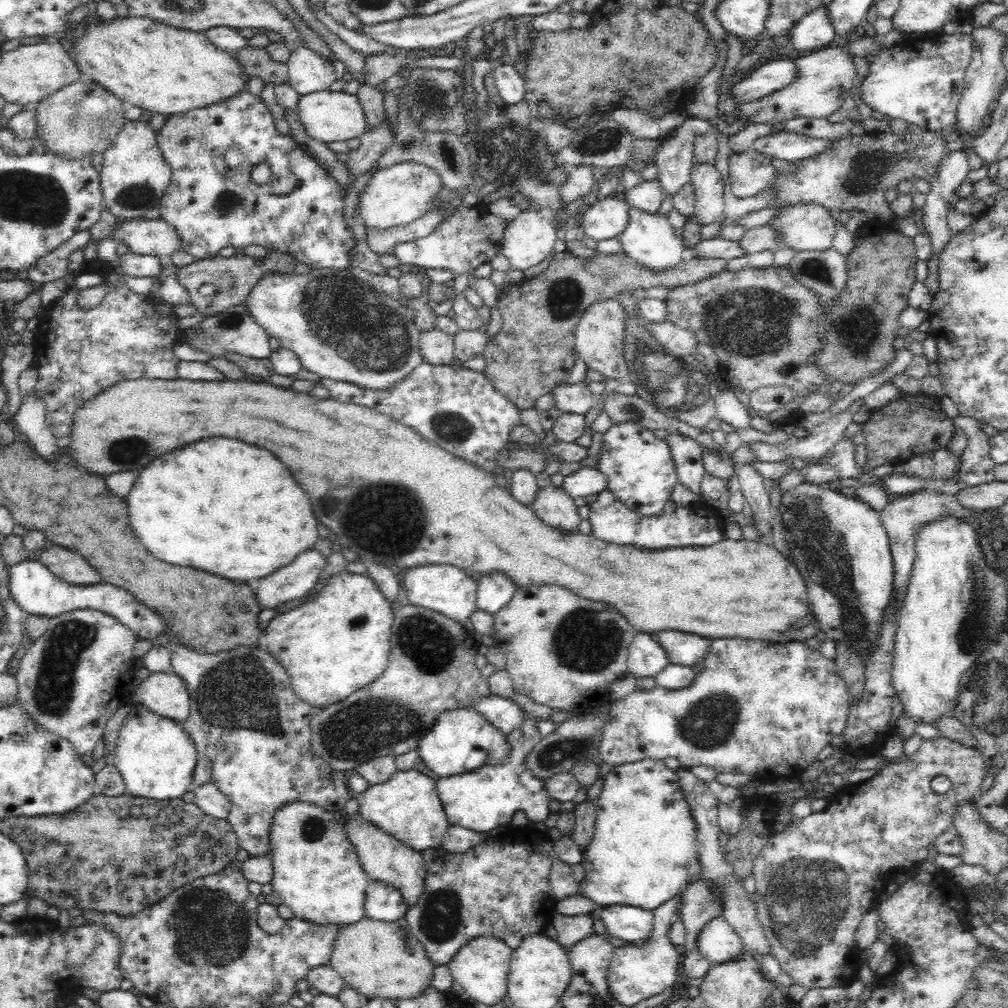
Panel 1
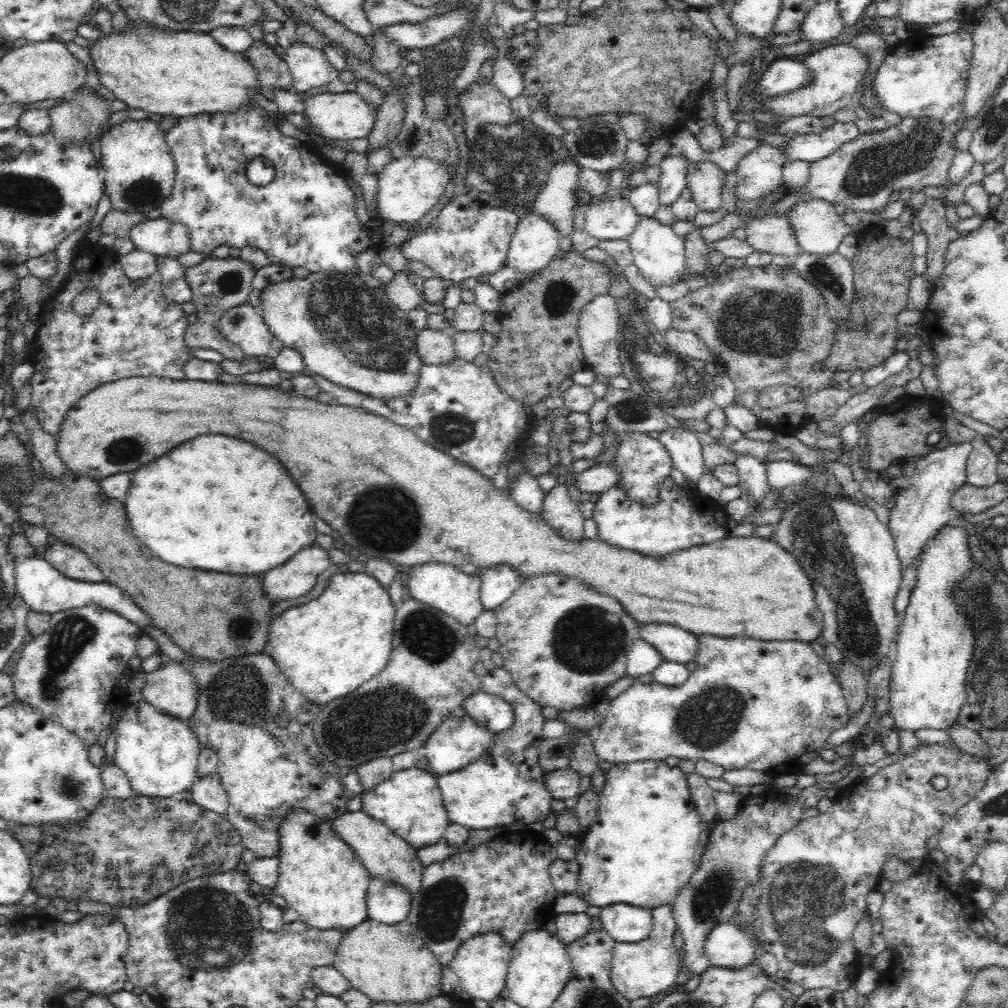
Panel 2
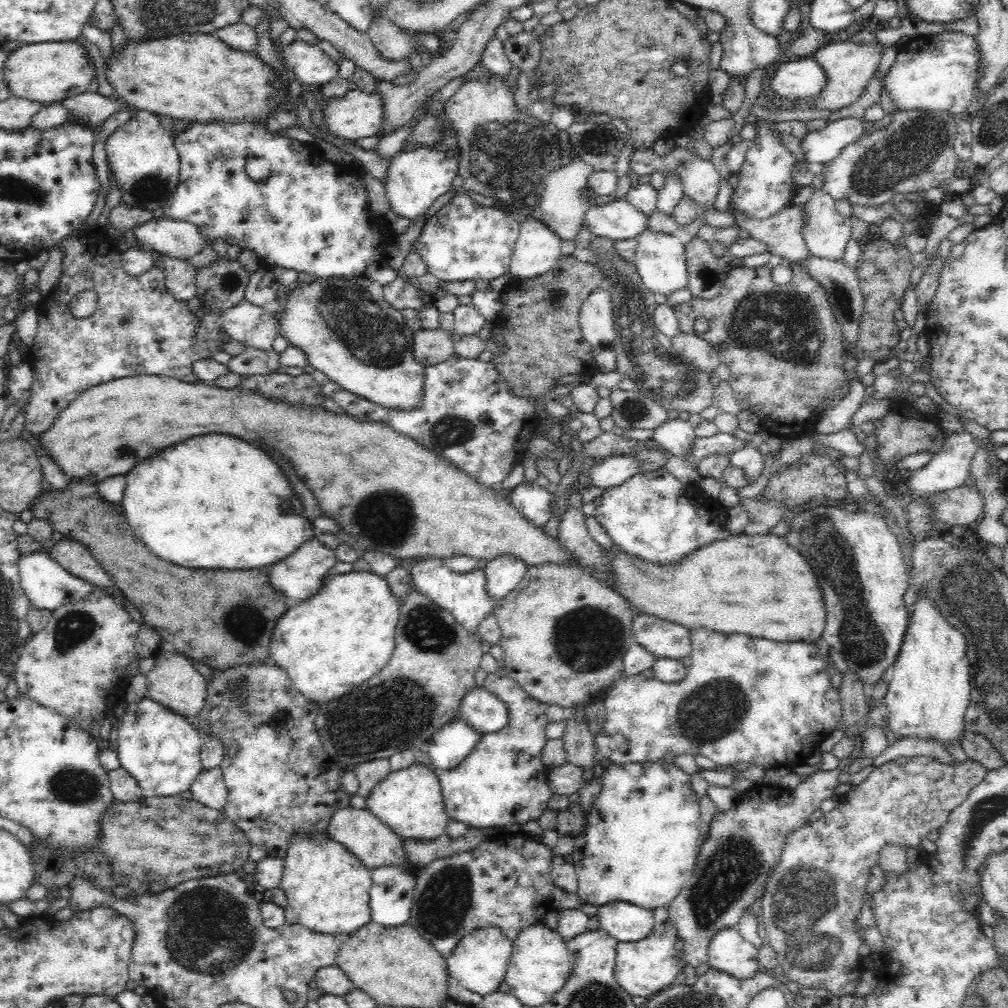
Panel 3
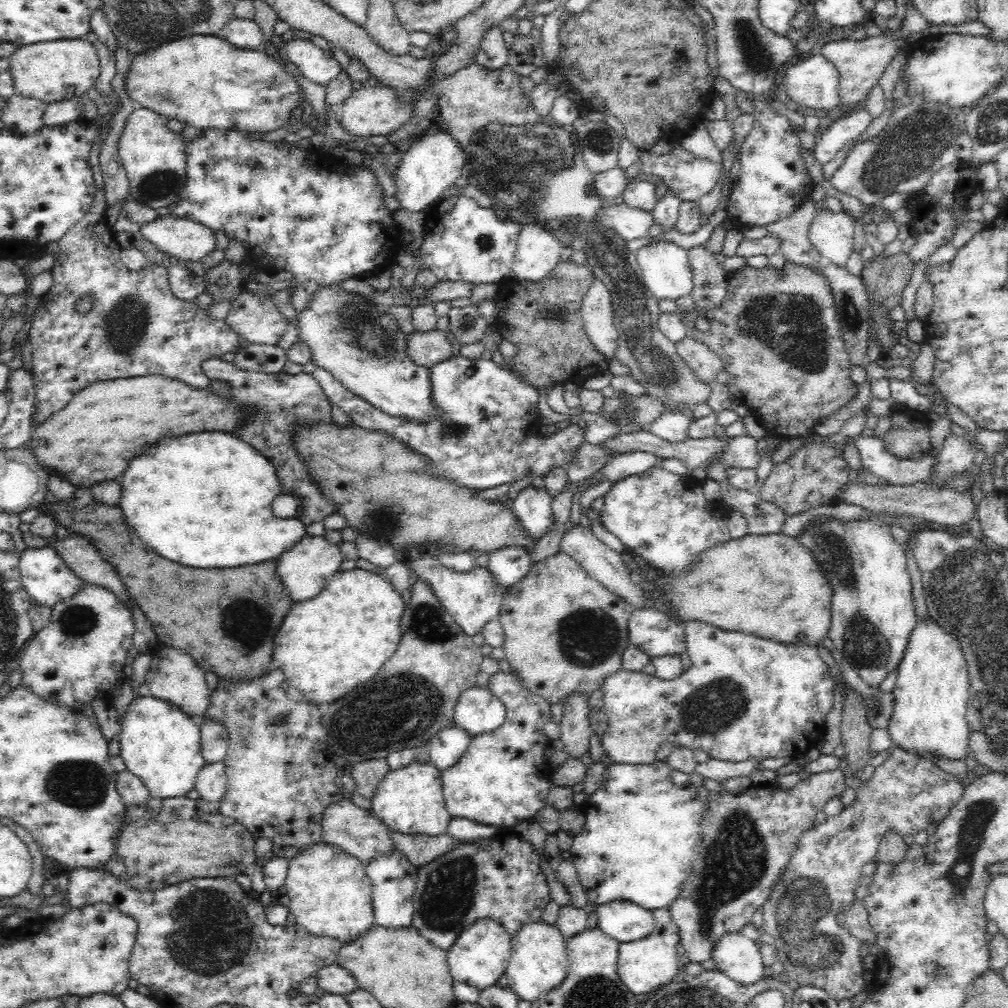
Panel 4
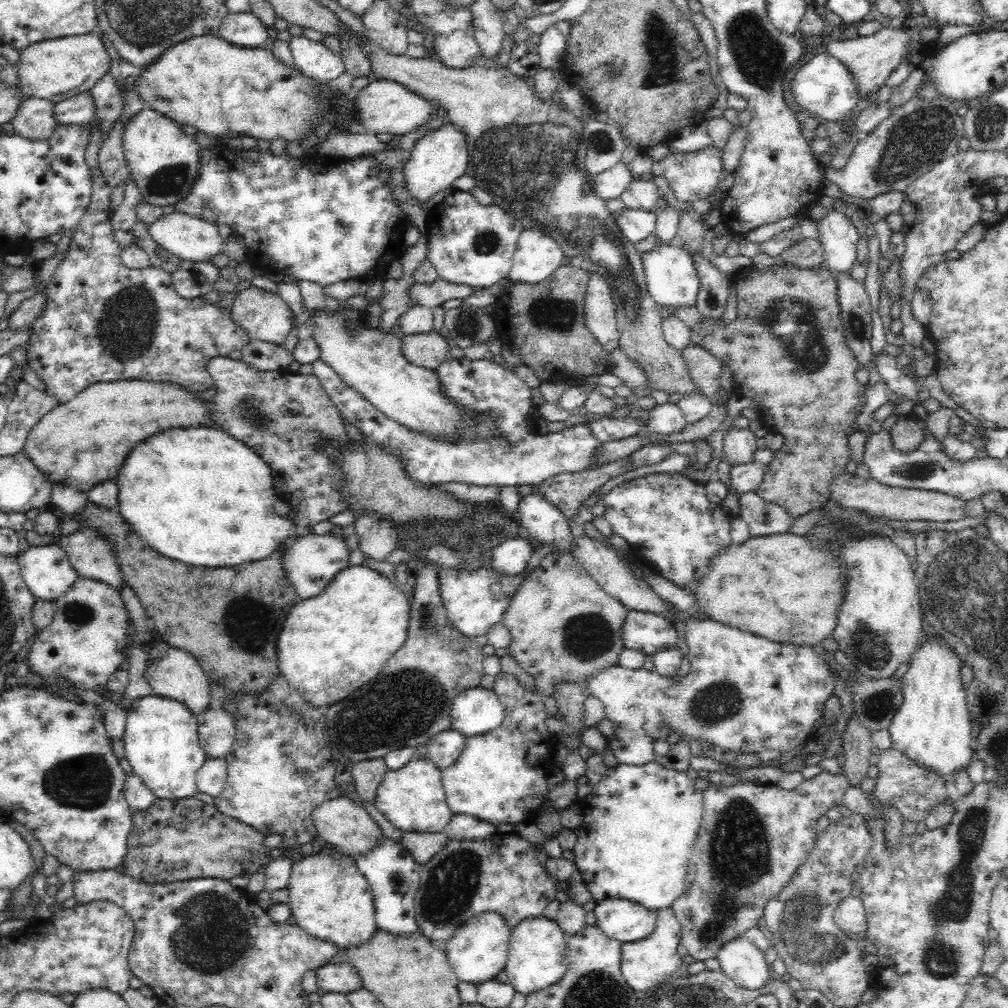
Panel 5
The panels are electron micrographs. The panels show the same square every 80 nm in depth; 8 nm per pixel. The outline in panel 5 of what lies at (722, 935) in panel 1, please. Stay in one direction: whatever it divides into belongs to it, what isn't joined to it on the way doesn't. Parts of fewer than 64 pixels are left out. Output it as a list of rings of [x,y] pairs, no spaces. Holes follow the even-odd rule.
[[[736,936],[726,942],[716,959],[720,970],[742,988],[762,988],[769,978],[765,955],[746,937]]]

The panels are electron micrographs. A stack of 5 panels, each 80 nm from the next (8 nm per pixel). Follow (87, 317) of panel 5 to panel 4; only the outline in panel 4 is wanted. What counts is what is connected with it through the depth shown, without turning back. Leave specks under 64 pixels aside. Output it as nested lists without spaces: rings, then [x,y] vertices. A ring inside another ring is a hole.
[[[90,29],[87,34],[84,34],[82,40],[88,41],[94,45],[96,49],[96,54],[98,55],[99,65],[100,65],[100,74],[98,80],[95,82],[96,90],[100,92],[100,96],[108,98],[109,102],[112,101],[113,110],[110,113],[113,113],[118,109],[114,101],[114,92],[113,88],[110,87],[110,81],[114,78],[116,74],[116,63],[114,59],[114,52],[110,50],[103,42],[97,39],[95,32]],[[97,191],[88,214],[58,241],[59,253],[53,263],[53,283],[49,291],[41,296],[41,302],[33,314],[29,331],[33,349],[34,366],[31,372],[36,408],[32,430],[64,409],[83,388],[97,382],[160,374],[182,380],[194,388],[206,388],[210,382],[201,370],[204,360],[220,357],[225,352],[236,353],[244,346],[224,320],[210,317],[194,301],[176,298],[170,290],[163,266],[151,264],[142,271],[128,270],[121,261],[122,248],[106,225],[104,206],[105,195]],[[84,294],[91,294],[93,307],[89,313],[82,315],[74,309],[74,302]]]

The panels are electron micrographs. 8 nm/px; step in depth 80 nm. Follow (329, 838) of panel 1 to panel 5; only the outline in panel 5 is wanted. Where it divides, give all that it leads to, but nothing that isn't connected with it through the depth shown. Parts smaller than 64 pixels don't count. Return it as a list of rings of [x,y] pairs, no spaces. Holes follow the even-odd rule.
[[[322,850],[293,861],[287,885],[290,912],[310,936],[328,940],[341,950],[362,945],[377,929],[374,899],[368,880],[352,857]]]

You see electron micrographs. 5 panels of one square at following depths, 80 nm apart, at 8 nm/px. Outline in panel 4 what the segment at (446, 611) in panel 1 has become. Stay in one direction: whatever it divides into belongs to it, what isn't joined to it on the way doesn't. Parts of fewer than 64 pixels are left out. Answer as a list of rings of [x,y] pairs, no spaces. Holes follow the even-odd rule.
[[[429,555],[408,563],[414,570],[417,580],[424,581],[432,589],[434,597],[468,636],[479,638],[482,626],[497,617],[502,606],[502,598],[508,596],[509,590],[496,587],[487,568],[474,566],[468,572],[454,572],[438,562],[435,556]]]

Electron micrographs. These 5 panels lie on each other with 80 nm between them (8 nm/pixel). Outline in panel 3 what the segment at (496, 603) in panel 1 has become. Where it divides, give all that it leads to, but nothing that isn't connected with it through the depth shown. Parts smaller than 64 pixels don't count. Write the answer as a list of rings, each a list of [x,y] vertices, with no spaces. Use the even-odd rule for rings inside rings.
[[[499,556],[489,560],[482,571],[486,577],[486,593],[492,601],[498,602],[519,585],[527,570],[522,561],[511,556]]]

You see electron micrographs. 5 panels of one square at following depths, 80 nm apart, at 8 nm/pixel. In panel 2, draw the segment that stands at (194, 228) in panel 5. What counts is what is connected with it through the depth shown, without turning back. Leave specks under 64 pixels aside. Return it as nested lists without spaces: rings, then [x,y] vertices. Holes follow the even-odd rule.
[[[162,216],[134,224],[129,230],[129,238],[134,250],[154,256],[176,258],[190,251],[188,227]]]

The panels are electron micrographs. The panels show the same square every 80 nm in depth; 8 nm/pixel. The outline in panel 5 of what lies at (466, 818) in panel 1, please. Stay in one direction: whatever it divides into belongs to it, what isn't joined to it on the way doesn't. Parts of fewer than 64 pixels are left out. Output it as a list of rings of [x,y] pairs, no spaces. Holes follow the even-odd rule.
[[[503,671],[494,676],[492,690],[504,705],[504,720],[498,728],[481,735],[467,737],[464,750],[458,760],[441,771],[441,783],[448,807],[454,815],[472,816],[496,827],[514,826],[528,820],[544,804],[547,804],[550,787],[545,780],[550,775],[554,775],[557,769],[553,764],[552,750],[561,739],[552,735],[546,727],[546,720],[550,715],[547,714],[542,695],[528,691],[513,675]]]

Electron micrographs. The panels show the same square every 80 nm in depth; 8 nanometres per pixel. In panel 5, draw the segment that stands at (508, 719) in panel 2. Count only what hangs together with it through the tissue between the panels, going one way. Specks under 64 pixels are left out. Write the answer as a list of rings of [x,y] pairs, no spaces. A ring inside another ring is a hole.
[[[474,687],[463,690],[451,708],[451,729],[466,737],[484,734],[498,728],[504,720],[505,708],[492,689]]]

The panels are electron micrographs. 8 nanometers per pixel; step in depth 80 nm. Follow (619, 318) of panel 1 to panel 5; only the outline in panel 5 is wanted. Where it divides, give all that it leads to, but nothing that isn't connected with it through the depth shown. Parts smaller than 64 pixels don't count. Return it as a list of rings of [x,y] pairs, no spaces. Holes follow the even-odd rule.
[[[591,272],[584,298],[584,320],[591,336],[608,354],[619,349],[615,306],[602,276]]]

